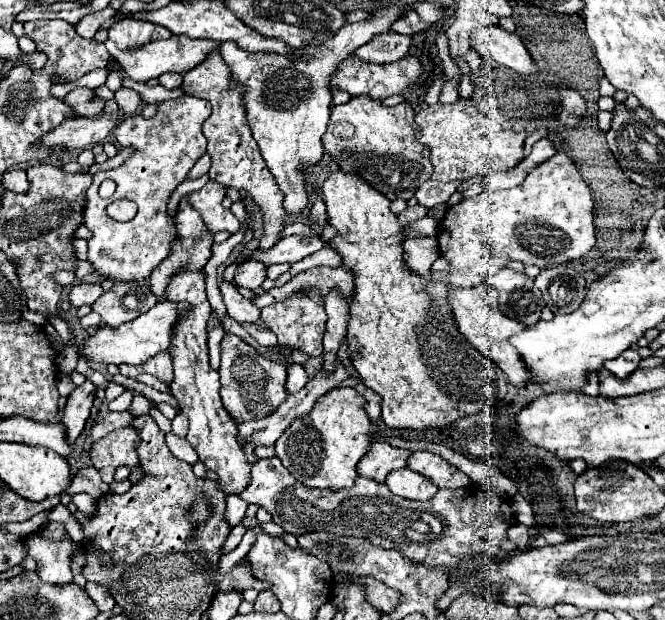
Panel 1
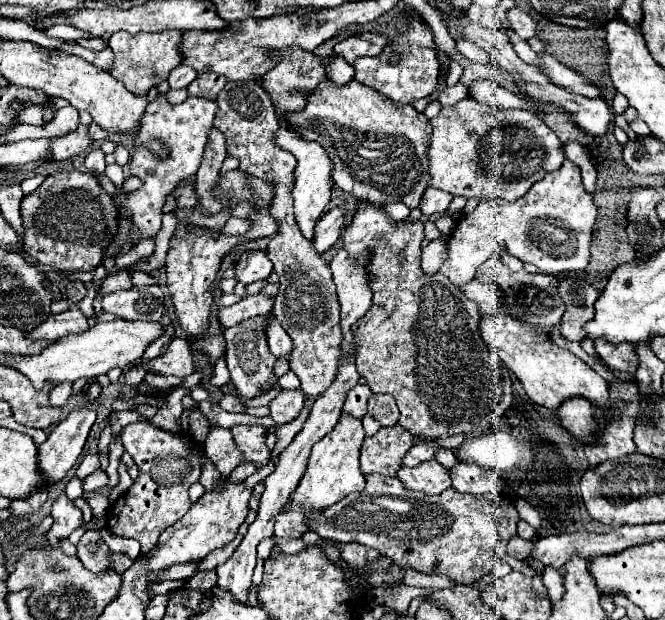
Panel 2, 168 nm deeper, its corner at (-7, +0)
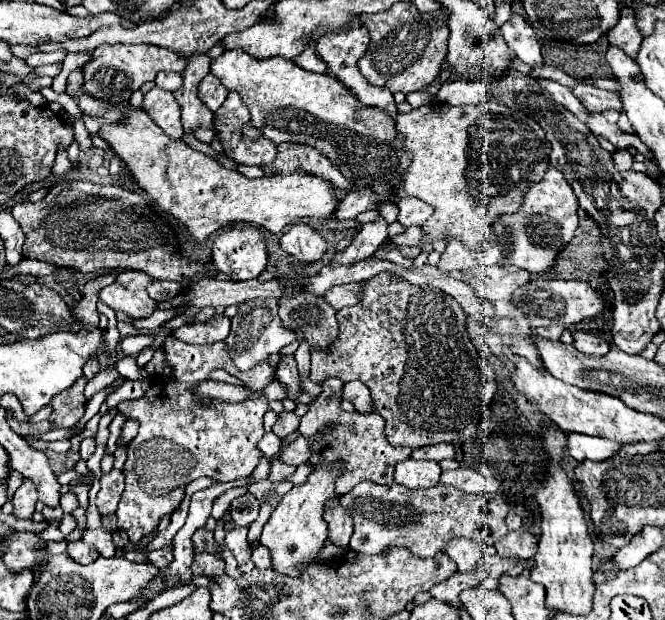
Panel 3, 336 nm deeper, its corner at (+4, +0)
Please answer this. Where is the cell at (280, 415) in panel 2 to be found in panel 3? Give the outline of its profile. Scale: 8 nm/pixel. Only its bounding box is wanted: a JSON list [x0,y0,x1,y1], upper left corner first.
[273,411,301,439]

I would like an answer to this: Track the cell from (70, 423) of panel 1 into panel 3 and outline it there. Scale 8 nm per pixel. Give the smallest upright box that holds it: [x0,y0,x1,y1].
[13,479,37,519]

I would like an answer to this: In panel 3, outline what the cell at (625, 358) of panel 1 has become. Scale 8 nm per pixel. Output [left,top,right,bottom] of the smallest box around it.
[573,331,611,355]

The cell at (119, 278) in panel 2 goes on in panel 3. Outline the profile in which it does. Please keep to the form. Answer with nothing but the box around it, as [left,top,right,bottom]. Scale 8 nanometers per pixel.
[117,271,153,291]

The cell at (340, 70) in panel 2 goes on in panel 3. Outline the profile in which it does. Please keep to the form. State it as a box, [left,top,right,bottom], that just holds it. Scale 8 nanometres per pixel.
[293,39,327,73]

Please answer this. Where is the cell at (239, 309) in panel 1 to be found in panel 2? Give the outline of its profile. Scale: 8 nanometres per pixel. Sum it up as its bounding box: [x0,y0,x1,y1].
[266,315,292,357]

